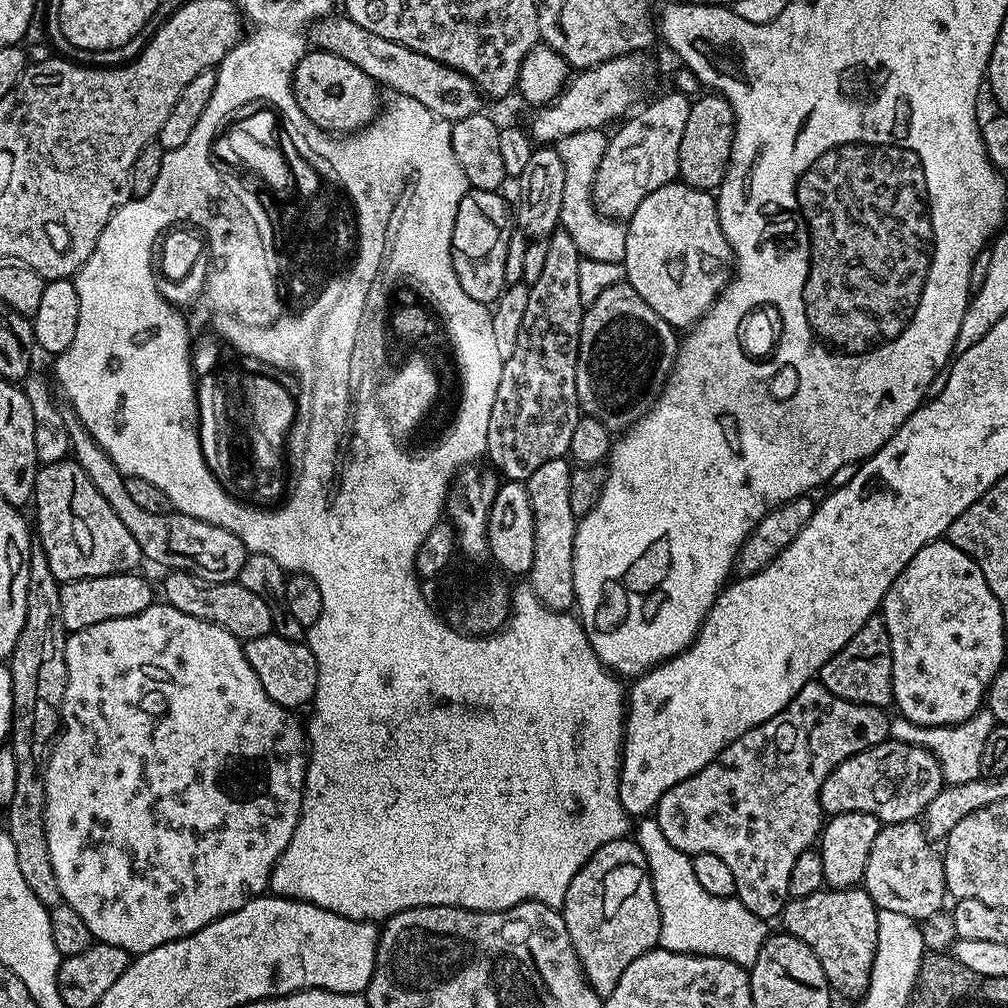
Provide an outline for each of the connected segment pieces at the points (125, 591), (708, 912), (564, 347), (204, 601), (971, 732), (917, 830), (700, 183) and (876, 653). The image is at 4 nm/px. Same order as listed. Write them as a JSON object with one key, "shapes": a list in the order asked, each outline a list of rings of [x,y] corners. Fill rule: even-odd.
{"shapes":[[[[131,571],[111,572],[109,576],[91,576],[90,578],[82,578],[81,580],[69,580],[61,583],[60,586],[60,613],[62,614],[62,622],[64,623],[65,633],[71,634],[82,630],[86,626],[94,626],[98,622],[106,622],[114,618],[126,618],[138,614],[142,610],[146,610],[154,603],[152,596],[152,588],[147,579],[143,575],[134,575]]],[[[654,816],[641,817],[637,824],[634,839],[647,858],[655,900],[659,906],[659,947],[671,952],[717,956],[735,964],[752,965],[770,935],[770,929],[764,925],[767,923],[738,899],[706,894],[706,890],[698,886],[691,855],[671,846]]],[[[561,226],[547,237],[545,248],[542,274],[529,287],[529,305],[518,330],[514,352],[504,361],[494,410],[490,410],[486,456],[492,459],[504,480],[526,482],[538,466],[567,457],[570,434],[574,434],[574,426],[582,415],[576,393],[580,323],[585,309],[578,290],[578,266],[582,257],[570,234]]],[[[172,570],[167,575],[163,599],[178,610],[230,630],[230,634],[234,634],[241,642],[262,638],[272,632],[270,606],[266,606],[266,602],[262,602],[262,598],[258,598],[258,594],[246,590],[246,586],[242,586],[239,582],[226,584],[204,582],[199,585],[201,588],[195,588],[192,584],[184,584],[185,573]]],[[[987,708],[981,709],[960,725],[944,725],[938,728],[922,727],[920,724],[911,723],[898,716],[889,725],[889,735],[904,744],[915,744],[932,752],[936,759],[940,761],[947,783],[971,785],[975,780],[979,779],[982,752],[985,749],[986,740],[990,736],[990,730],[996,725],[993,712]]],[[[903,820],[897,824],[884,824],[870,846],[862,887],[879,911],[906,914],[917,922],[941,911],[946,901],[944,857],[932,849],[929,833],[916,820]]],[[[704,94],[691,101],[686,128],[678,145],[679,179],[692,188],[719,189],[728,168],[728,155],[732,152],[734,117],[732,108],[719,94]]],[[[877,614],[868,619],[862,630],[858,630],[858,634],[854,634],[854,638],[850,638],[850,642],[846,642],[846,646],[834,654],[834,658],[820,667],[818,680],[838,698],[887,709],[893,703],[892,655],[883,615]]]]}

